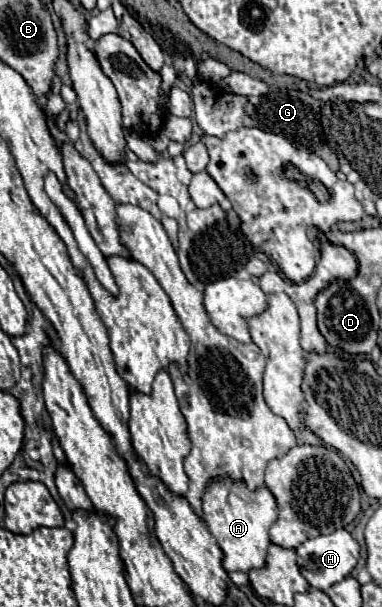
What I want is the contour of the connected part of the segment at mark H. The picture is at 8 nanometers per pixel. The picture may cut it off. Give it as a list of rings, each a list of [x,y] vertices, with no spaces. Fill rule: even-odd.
[[[337,529],[329,535],[307,539],[295,551],[297,551],[297,565],[303,577],[309,581],[311,587],[317,587],[317,589],[329,589],[331,585],[349,577],[349,573],[353,571],[359,559],[359,543],[345,529]]]

